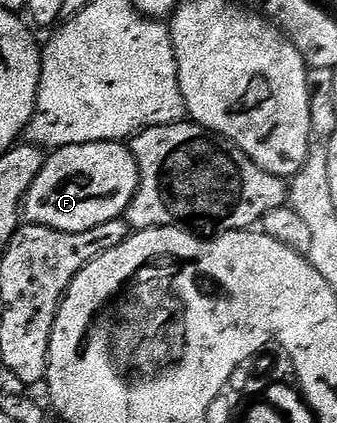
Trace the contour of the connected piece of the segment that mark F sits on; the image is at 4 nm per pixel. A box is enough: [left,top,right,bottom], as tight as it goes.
[22,140,139,232]

